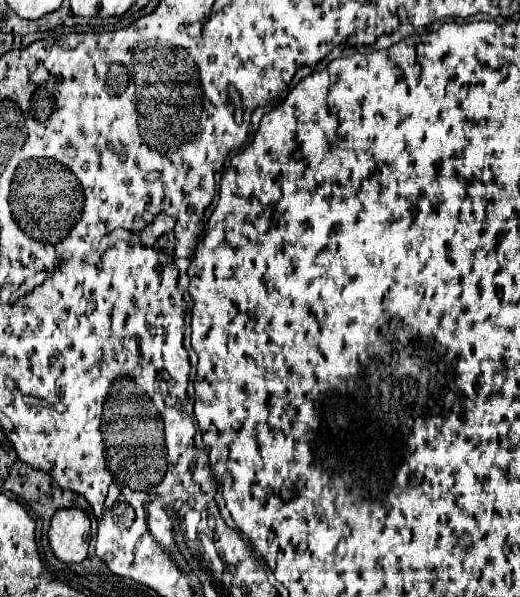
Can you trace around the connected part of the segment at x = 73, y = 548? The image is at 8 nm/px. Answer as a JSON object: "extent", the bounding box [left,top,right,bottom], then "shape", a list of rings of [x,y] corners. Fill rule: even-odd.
{"extent":[48,509,90,563],"shape":[[[60,509],[52,517],[48,539],[62,563],[82,563],[90,547],[90,519],[82,509]]]}

